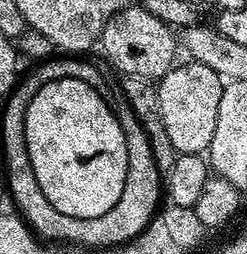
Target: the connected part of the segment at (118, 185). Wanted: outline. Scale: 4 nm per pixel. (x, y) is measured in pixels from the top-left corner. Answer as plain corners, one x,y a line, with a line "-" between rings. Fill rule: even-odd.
51,79
49,83
40,84
26,109
24,147
28,150
28,163
34,165
34,177
38,177
42,193
46,193
46,201
50,201
58,213
89,219
102,217
102,213
110,213
110,209
118,205
128,176
126,137
112,108
95,87
80,79

